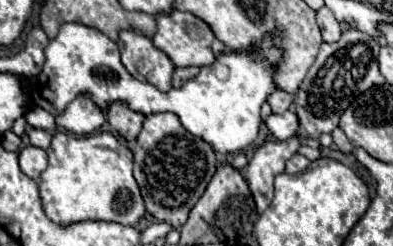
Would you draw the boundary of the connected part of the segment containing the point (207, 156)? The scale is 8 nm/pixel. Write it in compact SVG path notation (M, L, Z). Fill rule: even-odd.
M153 113L145 117L133 153L133 175L141 189L147 211L157 221L165 221L171 227L183 227L189 211L199 201L217 169L213 147L207 141L185 131L175 113Z

